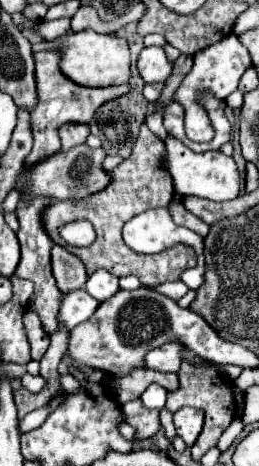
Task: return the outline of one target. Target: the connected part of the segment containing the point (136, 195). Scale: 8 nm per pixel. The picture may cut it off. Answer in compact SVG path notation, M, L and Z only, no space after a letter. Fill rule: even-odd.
M142 125L132 155L110 173L114 177L114 181L102 193L96 193L94 197L84 197L82 201L54 199L50 203L50 207L44 213L44 227L46 227L48 235L52 237L52 241L65 247L74 255L78 255L82 259L82 263L86 265L88 273L94 273L96 269L106 269L108 273L112 273L116 277L136 275L144 287L154 287L164 281L180 279L180 275L186 267L194 267L197 263L196 254L191 247L180 244L166 249L162 253L156 253L156 255L140 255L140 253L134 253L122 241L122 227L128 221L128 217L134 217L152 207L168 205L174 197L172 177L160 165L162 155L164 155L164 143L154 133L150 133L150 129L146 125ZM78 219L90 221L96 231L96 241L90 247L69 247L62 241L62 237L58 233L58 229L64 223L78 221Z

